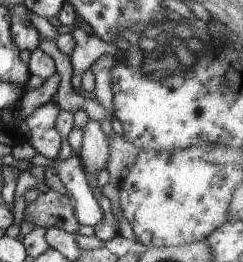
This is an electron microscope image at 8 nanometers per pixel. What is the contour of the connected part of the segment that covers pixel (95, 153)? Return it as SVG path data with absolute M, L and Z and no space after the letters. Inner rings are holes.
M90 118L85 124L83 131L83 146L79 150L78 156L81 158L85 166L85 174L87 178L94 177L107 168L107 160L109 160L109 142L104 134L101 124L97 119Z

